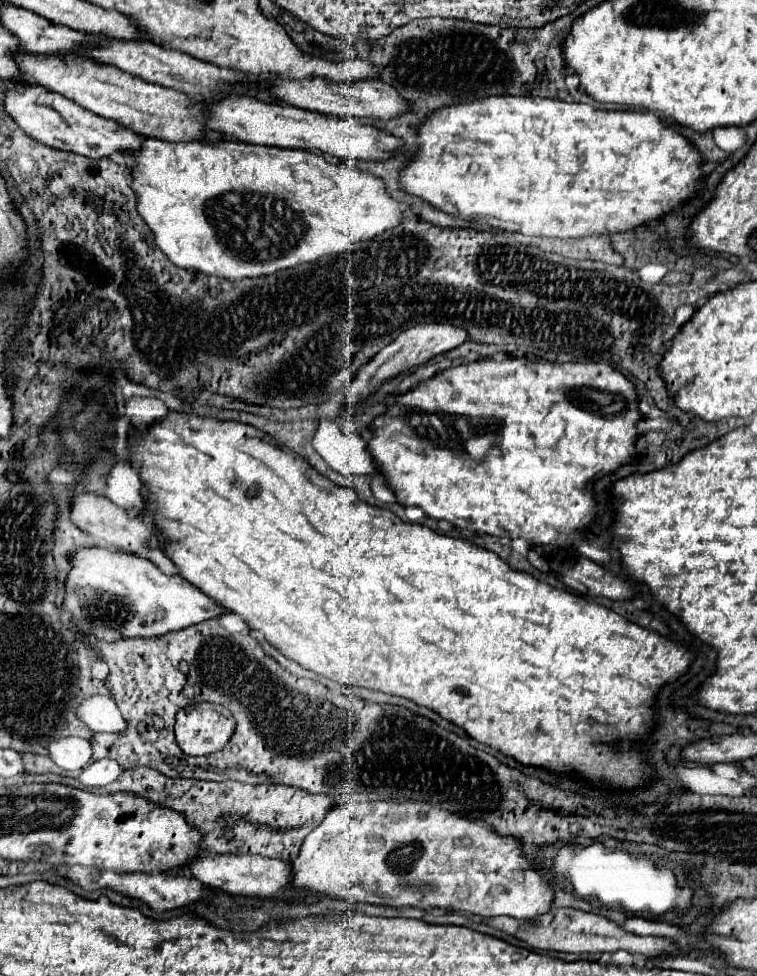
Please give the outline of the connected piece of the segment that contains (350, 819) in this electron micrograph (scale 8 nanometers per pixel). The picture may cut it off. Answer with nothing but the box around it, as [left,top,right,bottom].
[291,802,553,920]

